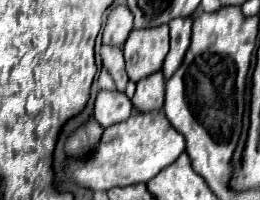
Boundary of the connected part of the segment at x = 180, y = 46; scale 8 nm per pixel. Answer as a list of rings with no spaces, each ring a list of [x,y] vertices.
[[[186,16],[186,18],[174,18],[170,22],[170,52],[164,60],[164,76],[170,78],[174,74],[174,70],[180,66],[188,46],[190,46],[190,34],[192,34],[192,24],[194,24],[194,16]]]

